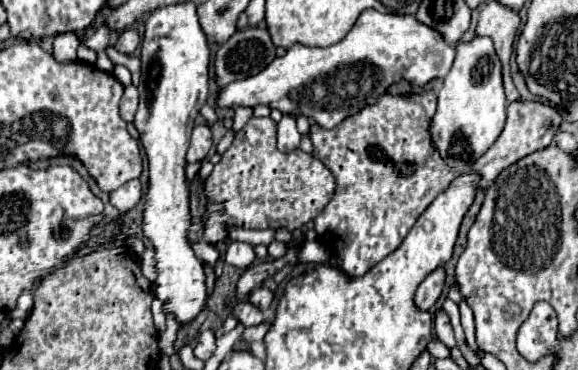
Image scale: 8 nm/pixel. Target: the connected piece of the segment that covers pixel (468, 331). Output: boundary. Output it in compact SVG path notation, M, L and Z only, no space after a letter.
M463 302L463 330L465 330L465 336L467 336L467 344L471 346L473 352L477 354L483 354L483 350L479 350L477 342L475 342L475 322L473 322L473 312L469 310L469 306Z

